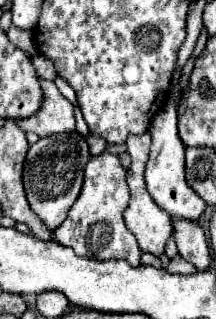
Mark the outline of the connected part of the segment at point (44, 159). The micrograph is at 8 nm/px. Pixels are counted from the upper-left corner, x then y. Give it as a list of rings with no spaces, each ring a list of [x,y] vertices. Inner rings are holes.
[[[56,134],[48,138],[40,138],[34,146],[30,146],[26,164],[24,164],[24,190],[30,202],[30,208],[48,224],[52,230],[58,228],[72,204],[76,202],[82,180],[84,168],[90,160],[86,138],[80,134]]]

